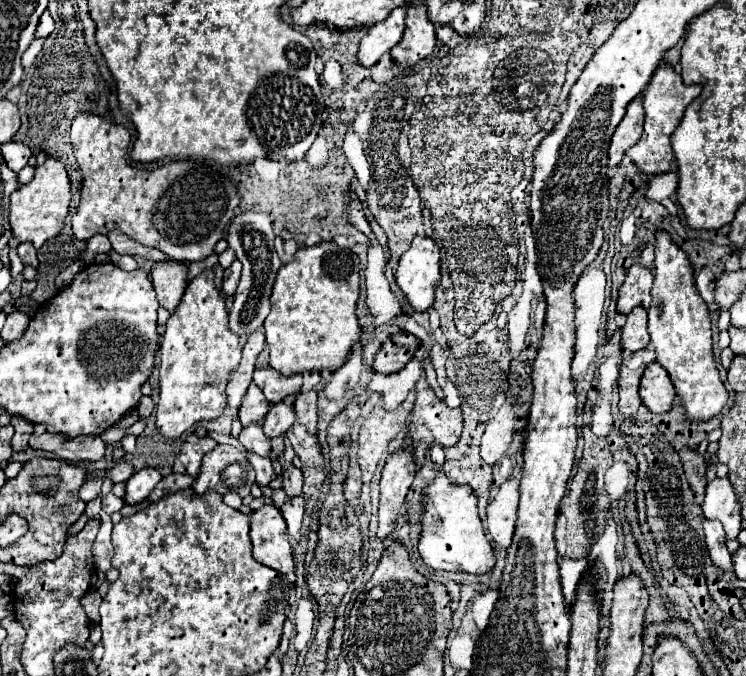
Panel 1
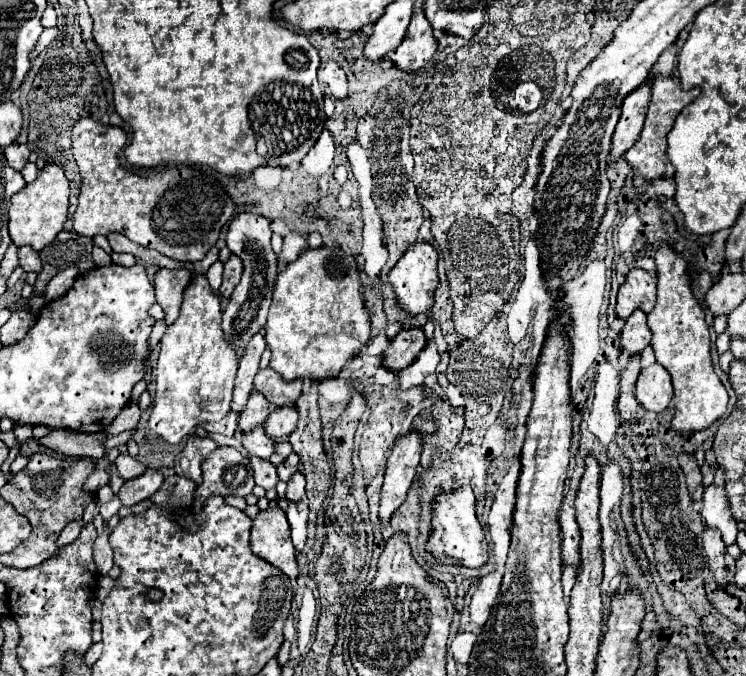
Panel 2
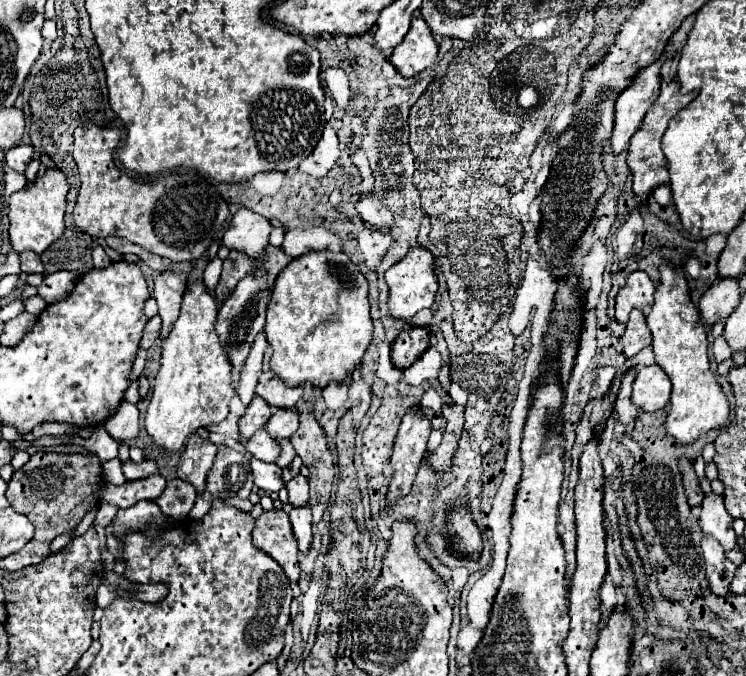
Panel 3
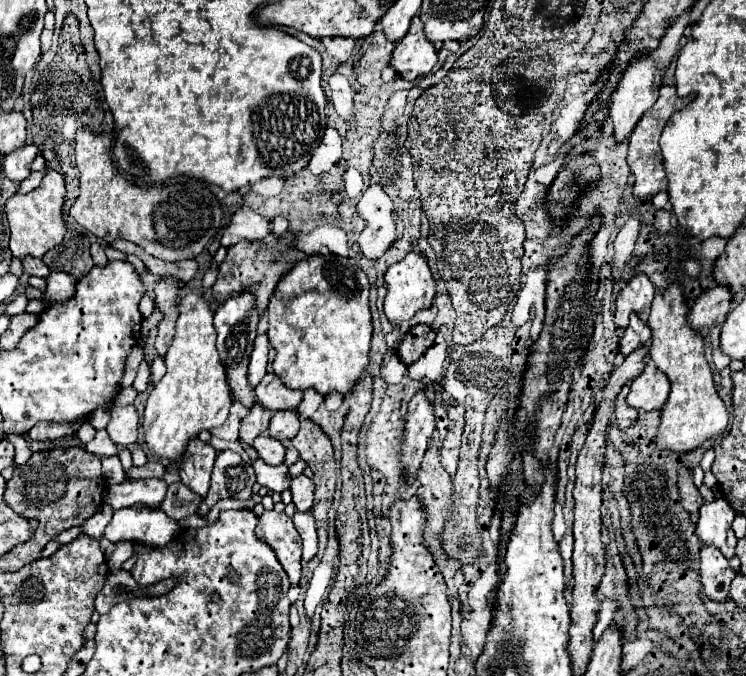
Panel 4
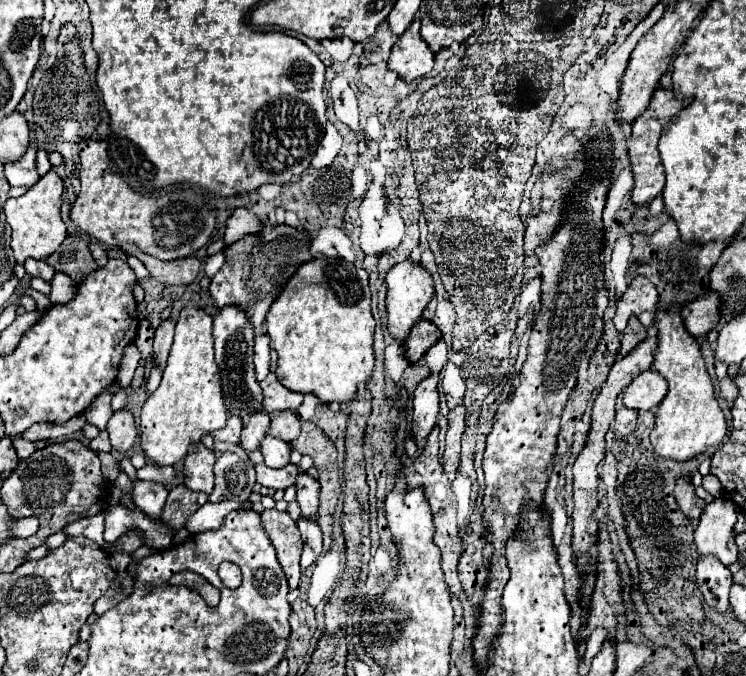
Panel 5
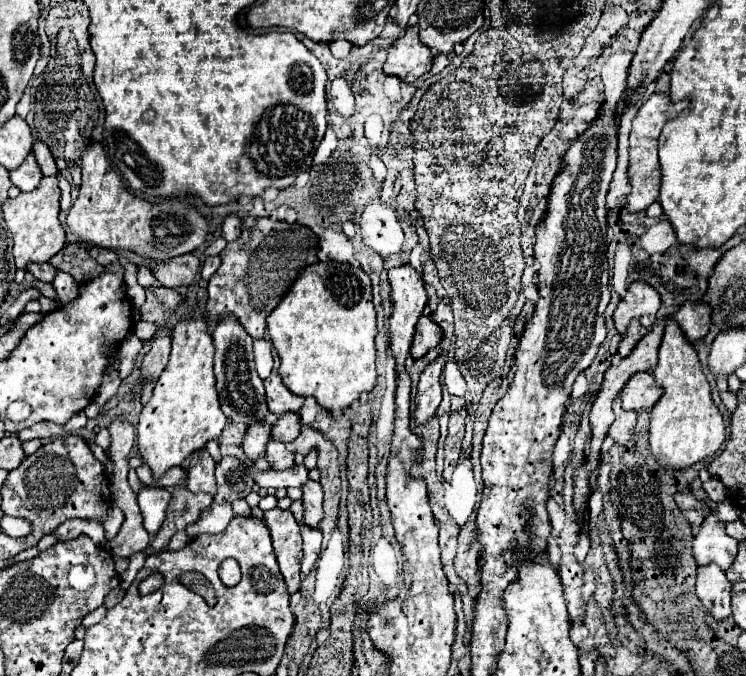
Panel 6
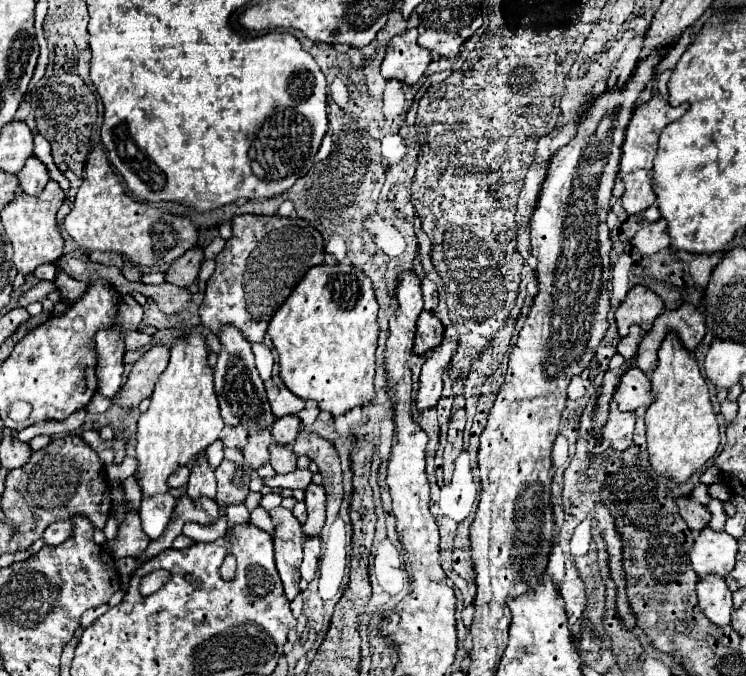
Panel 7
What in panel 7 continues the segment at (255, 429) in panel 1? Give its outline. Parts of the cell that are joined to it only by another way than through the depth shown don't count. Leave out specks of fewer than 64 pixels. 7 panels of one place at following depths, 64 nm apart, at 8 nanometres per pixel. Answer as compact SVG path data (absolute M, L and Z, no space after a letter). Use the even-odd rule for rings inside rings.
M270 444L270 464L278 474L296 470L296 454L288 446Z

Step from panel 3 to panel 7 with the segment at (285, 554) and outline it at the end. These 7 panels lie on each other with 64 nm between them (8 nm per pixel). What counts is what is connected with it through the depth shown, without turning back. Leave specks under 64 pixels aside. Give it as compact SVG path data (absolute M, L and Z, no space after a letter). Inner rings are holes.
M282 506L268 512L274 524L274 554L276 554L276 568L284 582L284 592L288 600L300 592L300 564L302 564L302 532L300 522Z

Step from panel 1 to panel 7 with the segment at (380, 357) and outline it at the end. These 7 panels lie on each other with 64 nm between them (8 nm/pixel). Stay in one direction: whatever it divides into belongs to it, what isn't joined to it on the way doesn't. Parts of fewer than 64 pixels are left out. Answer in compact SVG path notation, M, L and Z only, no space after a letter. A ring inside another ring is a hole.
M422 312L418 318L418 326L416 326L416 340L414 340L414 354L422 356L428 350L434 350L444 338L444 326L442 322L430 314L430 312Z

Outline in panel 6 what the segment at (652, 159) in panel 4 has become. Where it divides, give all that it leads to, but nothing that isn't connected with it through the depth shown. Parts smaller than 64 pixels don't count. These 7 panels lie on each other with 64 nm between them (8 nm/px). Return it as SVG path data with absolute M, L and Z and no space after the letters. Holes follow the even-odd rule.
M654 92L638 110L632 122L632 132L630 132L630 180L632 180L632 192L628 194L628 210L630 212L640 212L646 210L652 202L658 200L660 192L660 162L658 162L658 136L662 126L678 116L682 112L684 104L674 104L668 94L664 92Z

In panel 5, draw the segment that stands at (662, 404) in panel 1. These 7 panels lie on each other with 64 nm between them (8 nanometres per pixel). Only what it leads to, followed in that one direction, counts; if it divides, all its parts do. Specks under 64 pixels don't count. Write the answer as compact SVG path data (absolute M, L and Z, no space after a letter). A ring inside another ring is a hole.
M646 370L636 376L624 392L624 404L632 410L652 410L656 408L668 392L668 382L656 370Z

